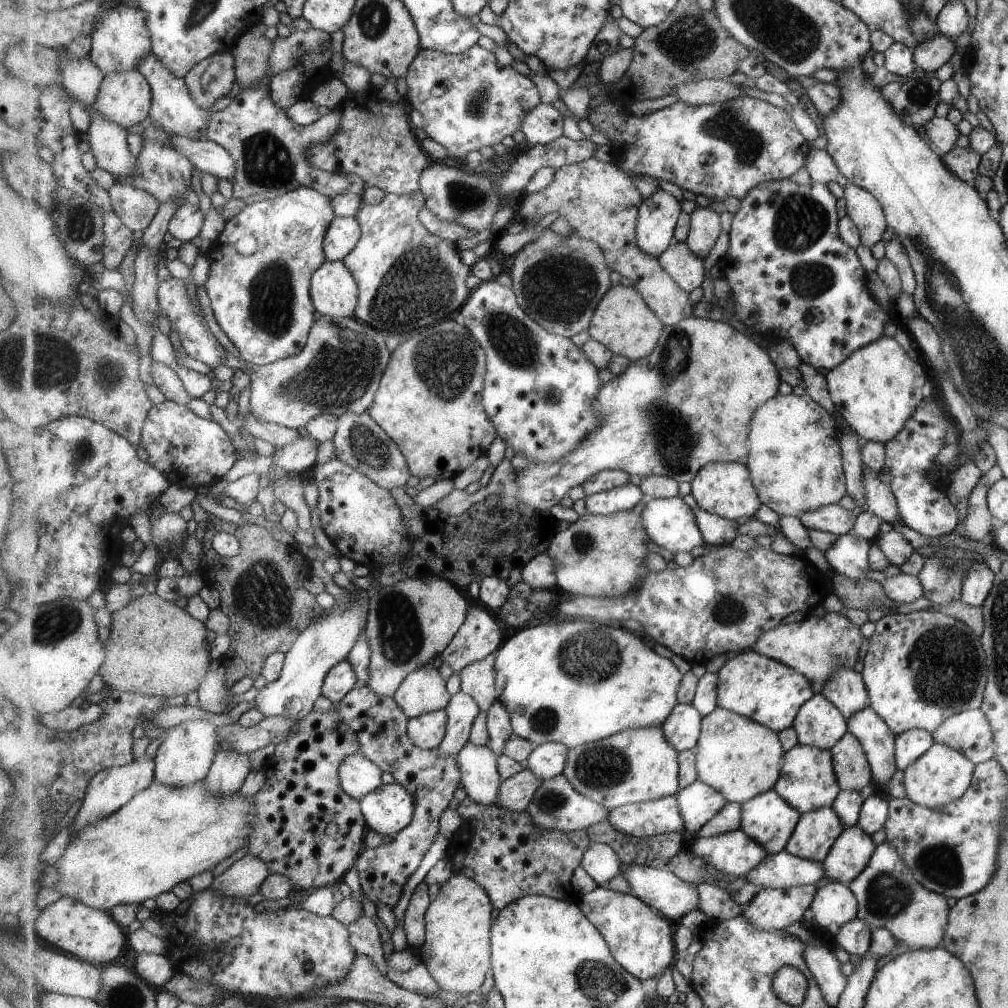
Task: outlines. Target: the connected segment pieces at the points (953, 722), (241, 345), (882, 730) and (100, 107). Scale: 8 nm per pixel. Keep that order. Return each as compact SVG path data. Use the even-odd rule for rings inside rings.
M979 707L948 716L931 733L935 743L957 749L974 765L995 755L996 744L992 739L991 725Z
M299 187L283 196L274 199L261 198L261 200L252 205L246 205L241 212L226 222L225 230L219 235L218 240L211 244L211 248L207 253L208 258L211 261L211 274L209 275L209 280L205 283L205 290L211 300L211 306L217 323L233 342L234 346L239 350L239 358L243 361L253 365L270 365L277 362L279 359L298 355L304 350L311 335L312 328L316 324L315 316L313 316L316 308L312 299L312 276L315 275L318 269L320 269L321 266L325 264L325 261L328 260L326 257L324 240L333 219L336 217L331 197L328 197L321 192L317 192L311 187ZM241 236L253 236L256 239L258 246L254 253L245 255L237 250L235 244L239 242Z
M869 703L847 720L847 731L863 745L875 783L887 785L896 772L893 762L893 734Z
M137 71L105 75L94 108L114 123L129 128L149 118L152 109L152 84Z

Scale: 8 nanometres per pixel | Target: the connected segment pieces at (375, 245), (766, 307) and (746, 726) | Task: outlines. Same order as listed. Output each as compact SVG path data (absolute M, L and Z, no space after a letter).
M421 189L401 196L389 193L379 204L364 205L356 216L362 228L361 240L343 260L360 286L356 318L376 329L403 332L389 340L409 340L411 332L405 330L447 318L473 291L465 284L472 267L464 263L455 241L438 238L423 226L419 220L423 208L428 208L428 200Z
M792 178L760 184L759 187L754 188L748 196L742 200L741 208L734 216L729 231L728 250L725 253L721 266L723 267L724 276L731 286L730 297L726 301L722 300L717 308L707 307L703 302L697 303L694 306L693 316L725 322L729 322L731 318L736 318L747 325L747 327L751 328L756 334L764 338L767 336L775 336L775 334L777 334L777 338L779 338L780 334L781 338L785 338L785 340L793 344L801 361L811 364L815 369L826 368L828 371L831 371L833 367L837 367L839 364L843 363L853 352L856 352L861 347L867 346L875 339L879 339L881 332L883 332L883 326L885 326L885 322L887 322L887 312L879 308L879 304L869 296L869 292L867 292L867 288L865 288L865 270L863 270L861 263L857 260L854 249L846 245L844 241L840 239L837 230L835 230L837 223L835 197L829 192L829 185L815 182L810 185L800 185L793 182Z
M718 706L704 716L694 753L699 780L722 792L728 802L743 804L775 788L781 778L786 750L778 732L772 728Z

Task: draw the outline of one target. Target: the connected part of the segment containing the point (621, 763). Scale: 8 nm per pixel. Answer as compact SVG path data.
M662 726L628 728L603 740L573 747L568 754L564 775L581 794L612 811L621 805L647 803L676 795L681 789L679 755L678 750L667 740Z

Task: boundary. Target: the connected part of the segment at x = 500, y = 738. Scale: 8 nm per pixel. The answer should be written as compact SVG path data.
M499 698L495 699L488 710L488 729L492 738L488 745L493 749L493 752L499 756L503 755L505 745L514 733L514 728L511 713Z

